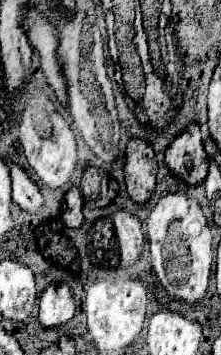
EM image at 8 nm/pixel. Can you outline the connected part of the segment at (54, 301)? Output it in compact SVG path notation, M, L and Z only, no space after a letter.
M48 285L38 297L38 319L42 327L56 327L76 315L76 303L70 285Z

